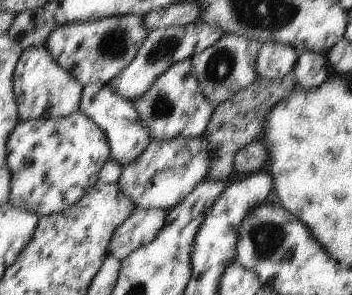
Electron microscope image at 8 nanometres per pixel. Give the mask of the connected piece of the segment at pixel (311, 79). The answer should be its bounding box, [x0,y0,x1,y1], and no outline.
[294,52,331,90]

